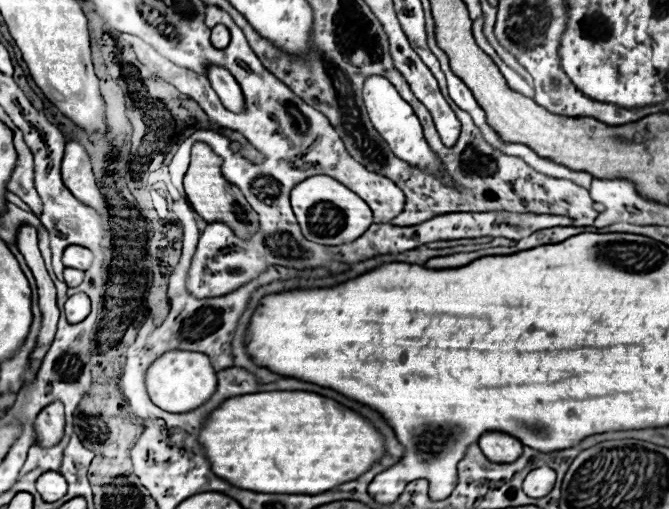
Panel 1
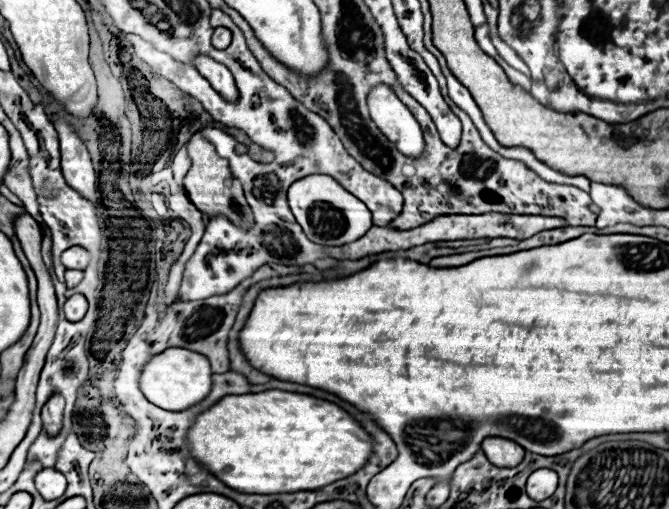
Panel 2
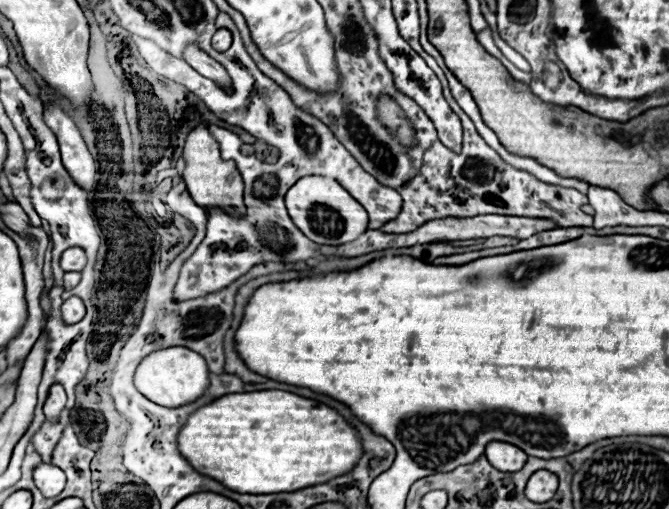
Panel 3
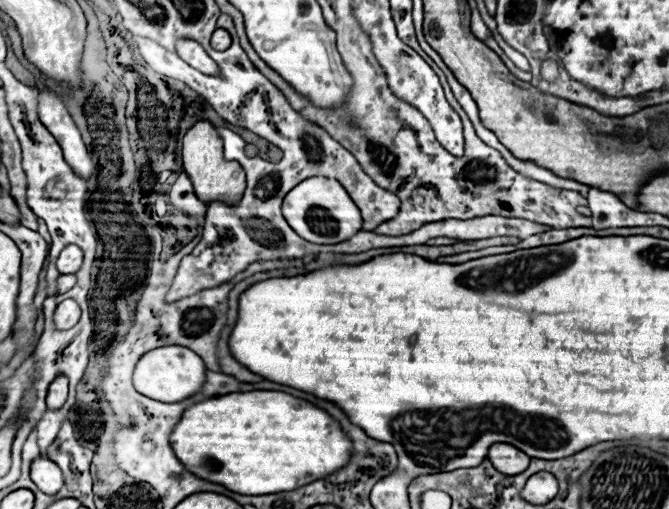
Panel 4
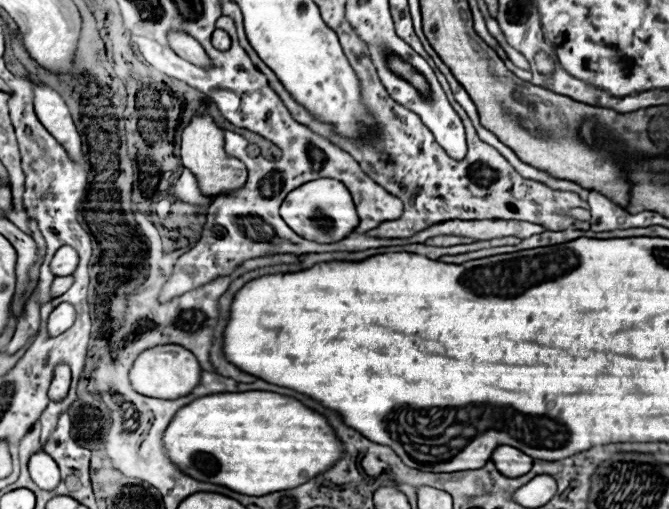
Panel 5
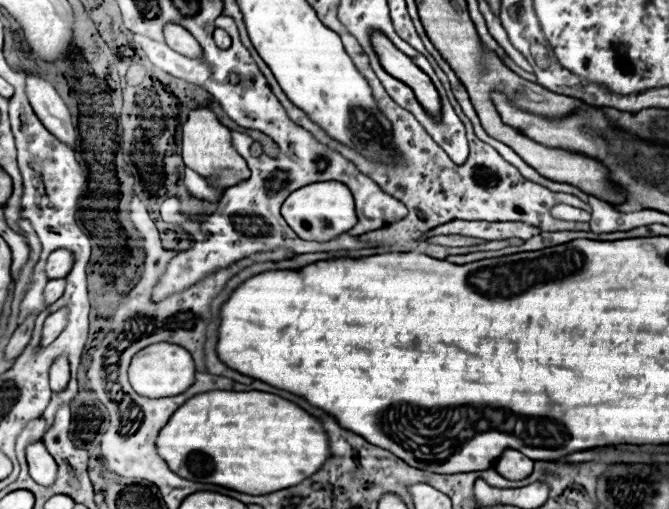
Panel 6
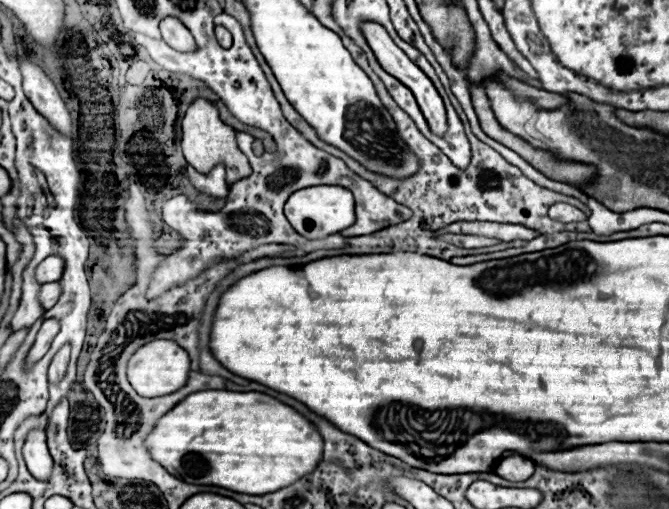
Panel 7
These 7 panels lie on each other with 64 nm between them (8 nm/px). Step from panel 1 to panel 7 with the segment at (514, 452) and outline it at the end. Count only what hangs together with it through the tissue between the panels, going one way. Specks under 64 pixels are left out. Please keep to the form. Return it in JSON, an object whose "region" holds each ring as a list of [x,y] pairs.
{"region":[[[508,456],[504,460],[500,460],[500,464],[494,468],[494,472],[498,476],[502,476],[504,480],[510,482],[524,482],[534,474],[534,462],[524,458],[524,456]]]}

